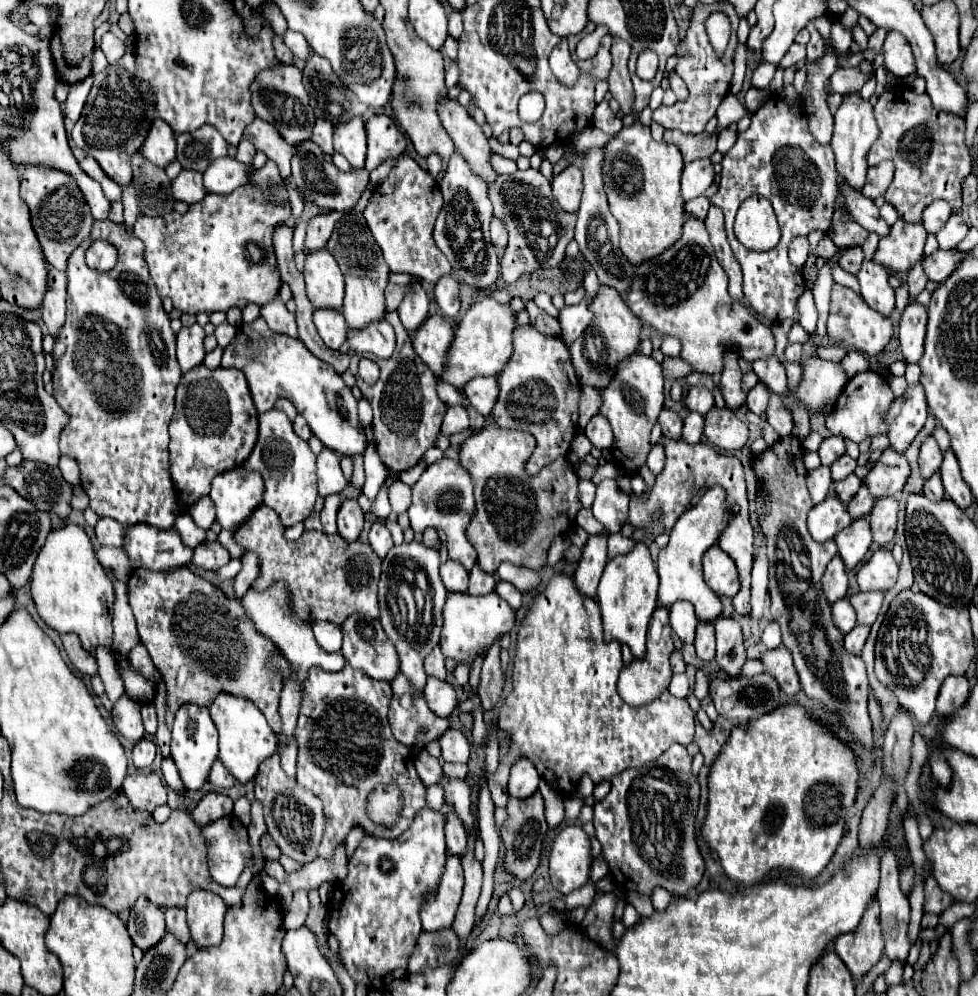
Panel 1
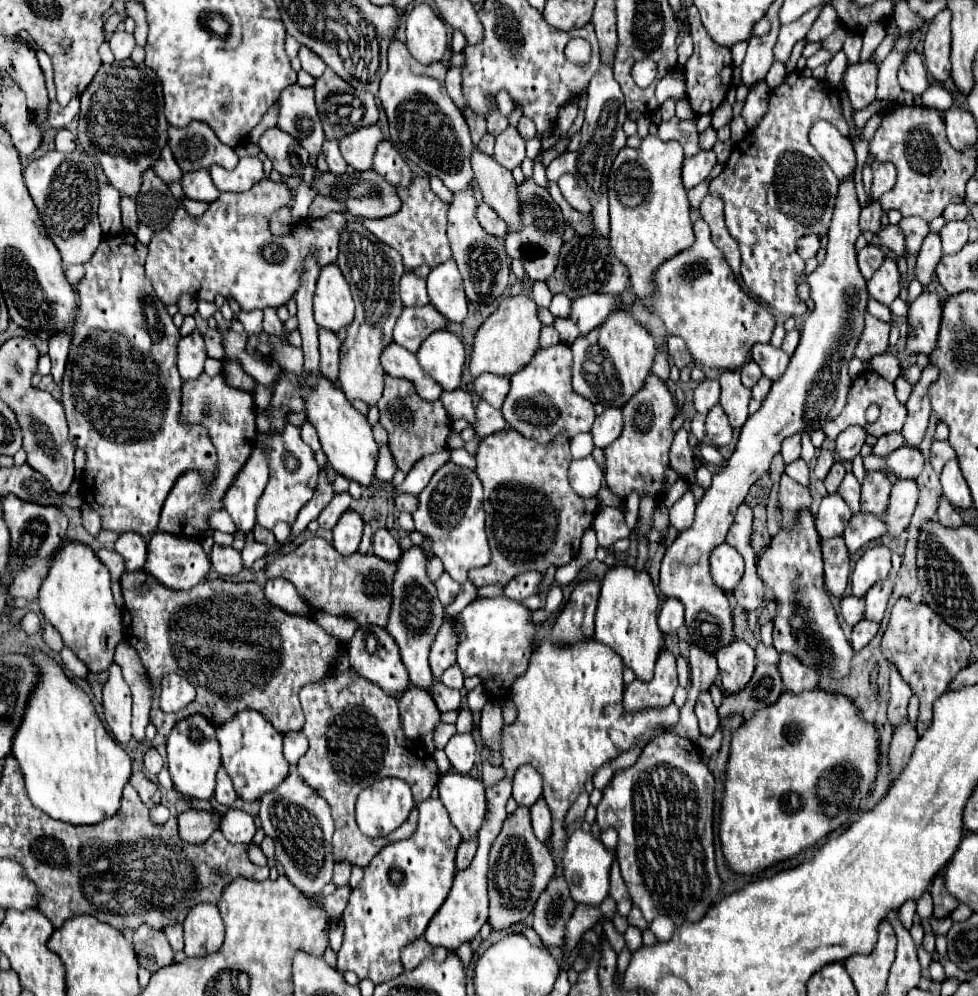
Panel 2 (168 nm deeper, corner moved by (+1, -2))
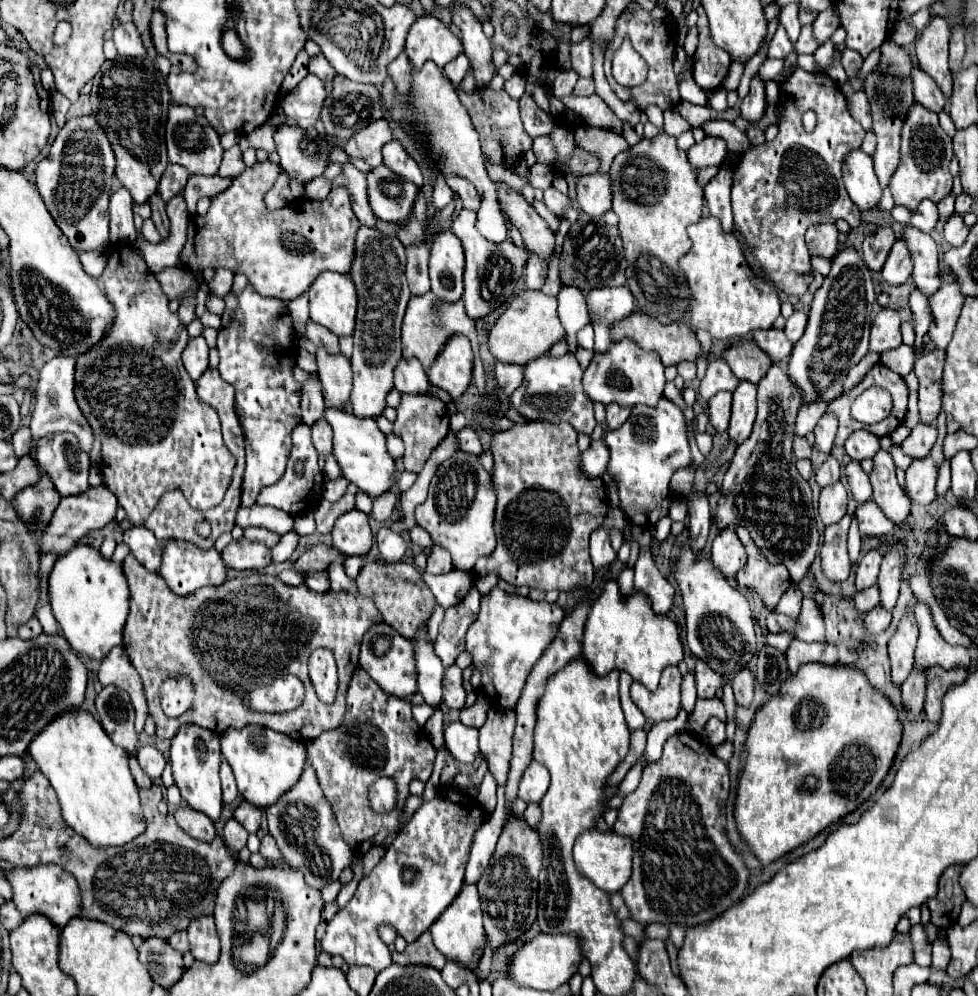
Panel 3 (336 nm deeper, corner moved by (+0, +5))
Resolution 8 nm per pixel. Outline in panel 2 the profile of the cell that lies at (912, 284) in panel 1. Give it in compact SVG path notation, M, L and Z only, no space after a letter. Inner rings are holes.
M929 233L923 241L923 247L919 251L919 257L917 257L917 265L915 265L915 277L921 281L921 285L929 285L931 277L933 277L933 271L939 263L943 255L943 249L941 249L941 237L939 233Z

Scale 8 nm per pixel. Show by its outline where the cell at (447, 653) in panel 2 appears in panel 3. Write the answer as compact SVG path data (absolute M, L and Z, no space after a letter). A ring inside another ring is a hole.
M470 588L462 604L456 604L454 608L446 610L446 616L440 624L440 632L434 644L434 650L442 660L444 668L452 666L458 654L464 652L464 634L476 620L478 604L480 604L480 594L476 588Z

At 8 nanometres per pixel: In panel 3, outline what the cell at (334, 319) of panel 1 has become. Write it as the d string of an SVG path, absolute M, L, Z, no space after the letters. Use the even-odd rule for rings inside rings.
M320 346L316 352L316 362L326 406L344 408L350 400L350 388L352 388L350 360L342 352L330 354L326 346Z

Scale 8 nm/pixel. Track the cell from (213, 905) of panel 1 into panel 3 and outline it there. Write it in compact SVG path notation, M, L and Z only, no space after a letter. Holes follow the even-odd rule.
M200 916L198 920L192 920L188 928L188 938L190 938L190 952L196 960L202 960L206 964L214 964L218 960L220 940L212 916Z

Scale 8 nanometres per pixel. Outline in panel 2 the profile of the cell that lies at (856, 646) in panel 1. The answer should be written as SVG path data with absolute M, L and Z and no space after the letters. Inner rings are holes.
M867 619L859 621L859 623L853 627L853 635L851 635L851 645L853 645L853 649L855 649L855 651L863 649L863 647L877 635L877 631L879 631L879 623L867 621Z

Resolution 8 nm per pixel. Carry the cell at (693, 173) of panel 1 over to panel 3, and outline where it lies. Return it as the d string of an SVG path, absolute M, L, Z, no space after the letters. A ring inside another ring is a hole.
M706 136L704 142L694 144L688 150L688 160L696 170L702 170L706 166L718 166L726 156L726 142L722 138L710 138Z

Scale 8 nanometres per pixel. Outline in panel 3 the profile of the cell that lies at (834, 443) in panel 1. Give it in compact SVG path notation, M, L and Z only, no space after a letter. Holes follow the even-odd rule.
M858 430L848 436L844 450L852 460L862 460L862 458L872 458L880 450L880 444L874 434L866 430Z

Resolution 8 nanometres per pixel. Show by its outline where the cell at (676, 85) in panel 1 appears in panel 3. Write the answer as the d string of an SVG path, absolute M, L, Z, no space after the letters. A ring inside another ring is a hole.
M684 100L678 104L678 112L690 126L700 126L706 120L712 118L708 106L696 106L696 104L690 104L690 102L684 102Z

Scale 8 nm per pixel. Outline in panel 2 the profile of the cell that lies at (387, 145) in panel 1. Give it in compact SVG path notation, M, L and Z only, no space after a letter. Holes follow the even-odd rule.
M383 141L377 147L373 169L395 187L409 187L409 183L413 181L413 175L415 175L411 171L411 167L407 165L407 161L399 155L399 151L389 141Z

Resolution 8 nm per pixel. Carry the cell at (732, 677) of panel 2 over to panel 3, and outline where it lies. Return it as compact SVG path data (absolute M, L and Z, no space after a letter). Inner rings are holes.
M742 668L740 672L734 674L732 678L732 690L736 696L736 702L740 706L748 706L752 702L752 694L754 694L754 676L750 672L750 668Z

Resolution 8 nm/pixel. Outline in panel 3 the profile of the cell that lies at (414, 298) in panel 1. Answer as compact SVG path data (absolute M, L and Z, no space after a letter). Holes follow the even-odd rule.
M428 292L424 296L412 296L410 298L410 304L408 304L406 316L404 316L404 324L402 324L402 354L404 354L404 358L414 356L414 358L418 358L424 364L424 368L428 368L430 362L440 352L442 344L452 334L464 334L464 336L468 336L470 342L472 342L472 348L476 352L478 342L476 342L474 320L470 320L466 316L462 300L456 302L456 304L446 304L446 302L438 300L432 292Z

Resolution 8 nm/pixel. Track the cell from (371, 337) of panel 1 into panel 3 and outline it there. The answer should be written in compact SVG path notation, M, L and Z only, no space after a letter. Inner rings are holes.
M402 358L394 368L394 384L398 392L408 394L426 394L432 384L418 360L406 360Z

